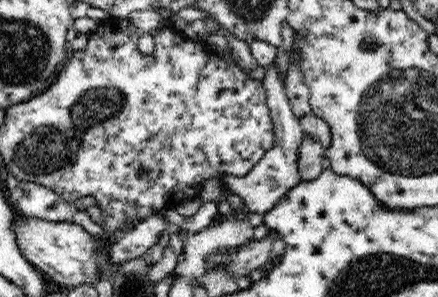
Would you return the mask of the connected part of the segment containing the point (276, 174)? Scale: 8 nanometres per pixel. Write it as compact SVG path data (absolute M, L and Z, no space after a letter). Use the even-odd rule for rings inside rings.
M275 63L268 65L265 76L262 78L264 87L267 88L267 104L271 112L273 127L275 131L275 142L272 149L267 150L264 158L256 166L252 167L243 178L225 175L222 179L223 189L243 198L246 206L254 213L265 215L273 206L282 199L287 191L291 190L297 182L300 182L299 175L299 146L303 137L303 130L299 126L297 116L289 105L289 98L286 94L286 82L283 82Z

